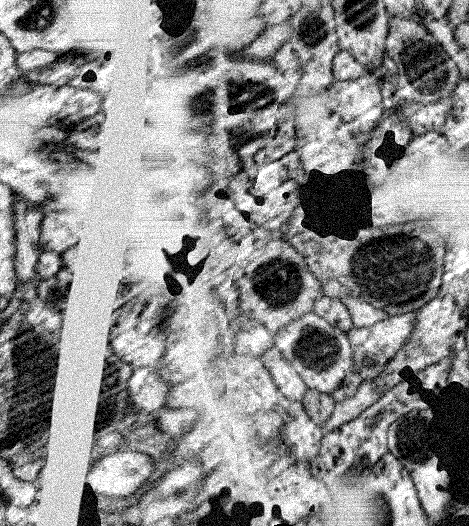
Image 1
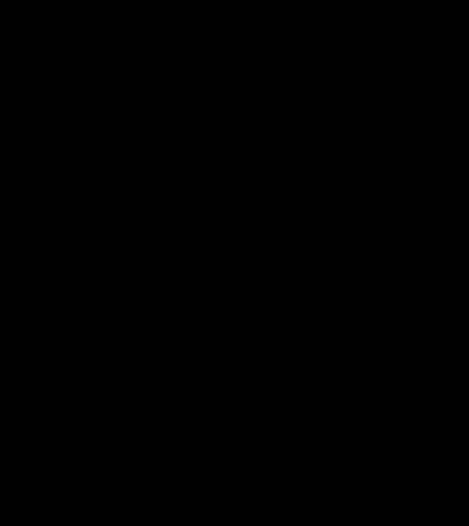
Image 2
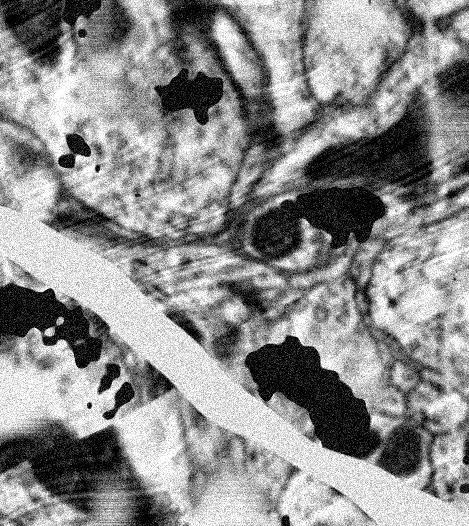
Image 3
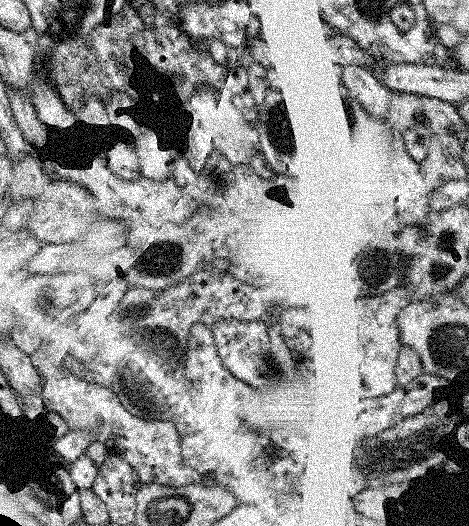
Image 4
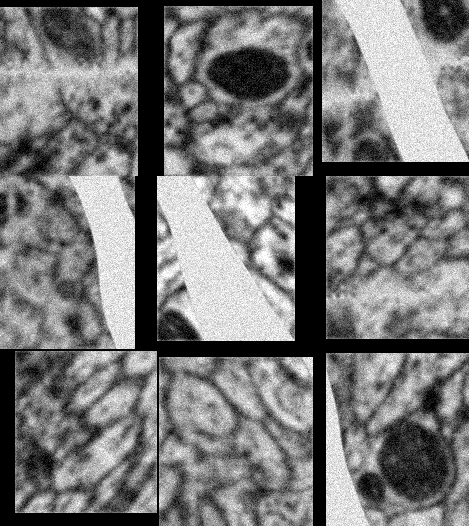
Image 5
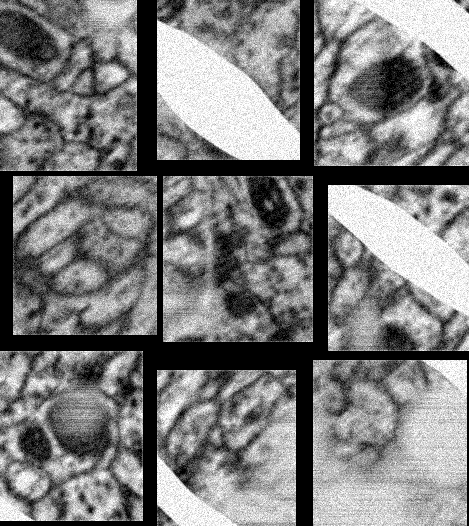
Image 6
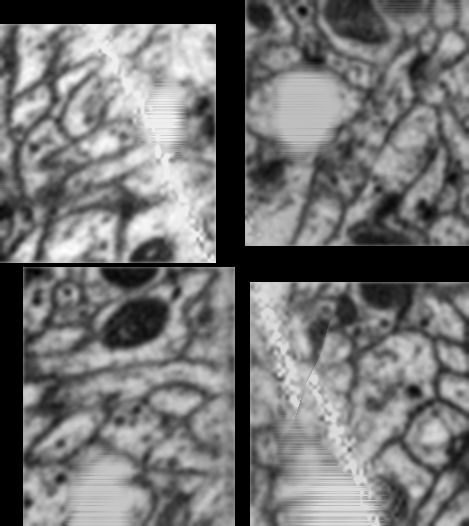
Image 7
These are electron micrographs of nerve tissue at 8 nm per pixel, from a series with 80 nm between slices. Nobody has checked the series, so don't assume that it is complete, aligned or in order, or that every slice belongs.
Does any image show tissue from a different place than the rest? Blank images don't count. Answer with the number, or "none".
3

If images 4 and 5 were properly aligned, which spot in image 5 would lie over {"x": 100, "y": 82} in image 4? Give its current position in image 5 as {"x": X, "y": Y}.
{"x": 76, "y": 410}

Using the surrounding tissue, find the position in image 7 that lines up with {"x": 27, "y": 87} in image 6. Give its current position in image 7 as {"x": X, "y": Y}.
{"x": 369, "y": 73}

